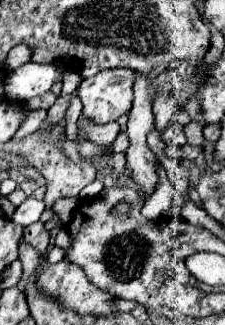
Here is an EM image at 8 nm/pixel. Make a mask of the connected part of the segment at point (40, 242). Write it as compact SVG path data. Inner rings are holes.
M37 221L25 229L23 239L27 243L31 243L33 247L37 247L37 251L43 255L47 251L47 245L49 245L49 231L45 229L45 223Z

